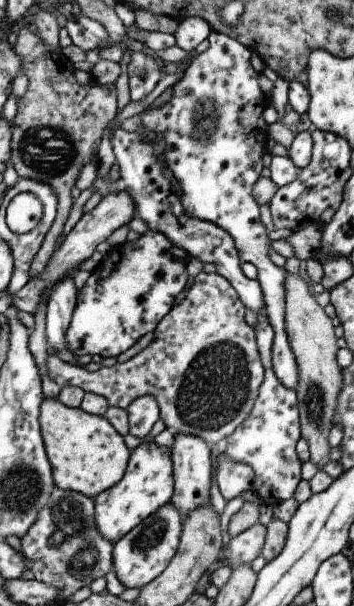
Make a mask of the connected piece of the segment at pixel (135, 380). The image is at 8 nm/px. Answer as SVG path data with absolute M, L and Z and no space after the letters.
M199 272L185 297L171 307L152 333L154 339L123 363L116 362L110 367L84 367L68 365L48 354L44 373L58 387L74 386L83 392L104 397L110 407L126 409L134 399L149 395L158 405L160 420L164 423L165 430L173 434L192 435L209 446L230 437L234 429L248 417L254 398L264 381L264 367L256 347L255 329L244 321L244 305L240 303L238 293L221 275Z

